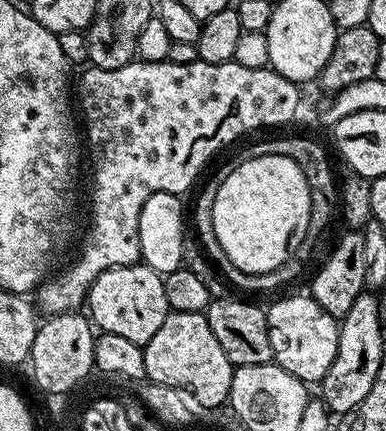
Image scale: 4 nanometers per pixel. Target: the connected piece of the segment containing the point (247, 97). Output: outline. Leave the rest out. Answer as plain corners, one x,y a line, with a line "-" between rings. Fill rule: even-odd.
135,59
123,67
114,69
86,68
81,78
75,81
75,101
81,104
79,117
85,120
85,133
83,129
83,141
89,144
89,161
93,164
93,222
89,225
89,234
85,237
85,246
81,249
81,254
62,271
61,274
50,276
41,282
35,290
35,305
38,310
45,315
56,315
59,313
72,313
80,310
86,304
89,288
99,279
99,275
108,269
115,267
127,267
136,265
141,261
141,248
139,247
139,215
143,211
143,203
151,199
151,195
156,193
175,193
185,195
185,192
193,185
193,180
201,173
201,168
220,151
224,145
232,143
236,137
241,137
244,133
249,133
252,129
261,129
264,125
285,125
297,113
297,108
301,105
301,93
298,82
287,79
279,75
272,67
264,69
252,69
251,67
239,67
239,63
228,61
227,63
203,63
196,59
190,61
142,61

